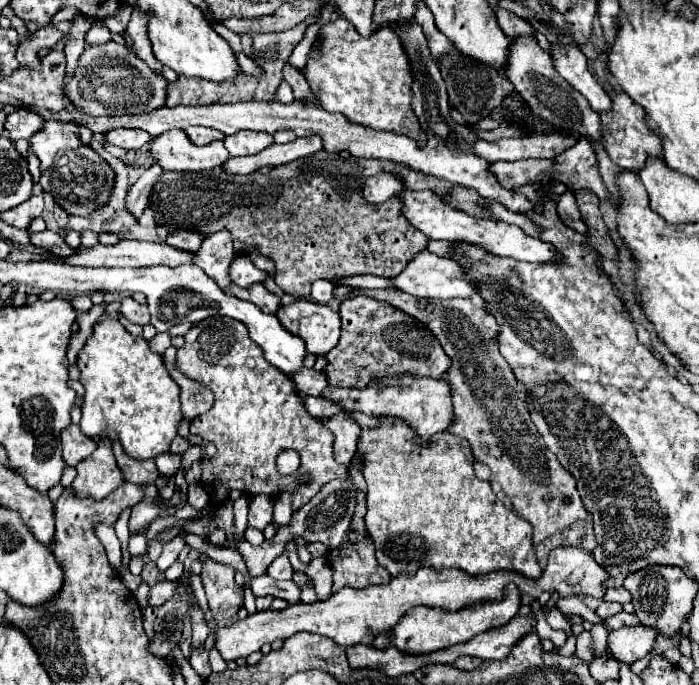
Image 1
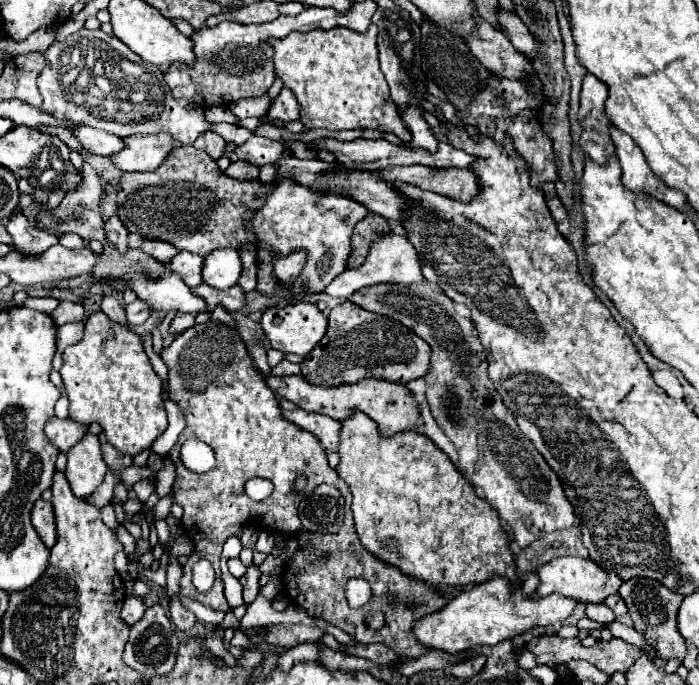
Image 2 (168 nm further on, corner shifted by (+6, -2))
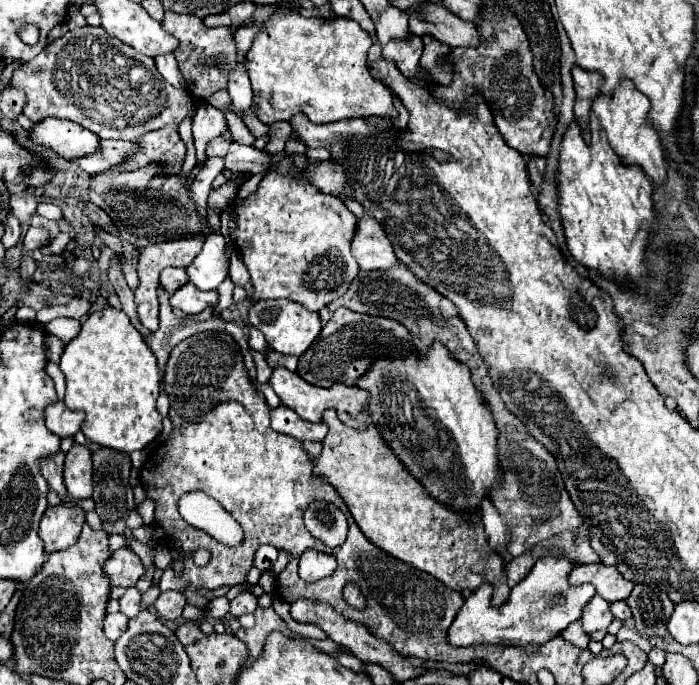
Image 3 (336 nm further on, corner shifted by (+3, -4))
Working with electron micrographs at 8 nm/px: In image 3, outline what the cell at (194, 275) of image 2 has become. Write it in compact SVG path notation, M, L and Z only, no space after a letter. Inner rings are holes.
M165 268L159 276L159 286L173 294L187 282L187 272L183 268Z

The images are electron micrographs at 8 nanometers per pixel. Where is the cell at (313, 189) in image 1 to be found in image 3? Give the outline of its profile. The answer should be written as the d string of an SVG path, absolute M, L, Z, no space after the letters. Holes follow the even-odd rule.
M155 166L139 168L133 172L99 172L91 178L87 190L87 200L105 210L115 222L119 236L135 248L191 236L199 230L209 234L209 222L201 222L199 214L195 212L195 204L191 204L189 198L189 186L183 186L183 178L179 178L177 174L169 178L159 176L159 172L155 172Z

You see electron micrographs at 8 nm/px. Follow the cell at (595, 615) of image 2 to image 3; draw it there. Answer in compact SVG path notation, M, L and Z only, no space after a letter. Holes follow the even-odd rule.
M595 596L591 604L583 610L583 616L581 616L581 624L587 632L607 628L611 622L613 622L613 614L609 610L609 602L603 600L601 596Z

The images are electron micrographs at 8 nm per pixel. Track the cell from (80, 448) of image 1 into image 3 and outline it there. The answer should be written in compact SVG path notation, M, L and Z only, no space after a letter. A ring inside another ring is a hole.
M57 400L55 404L49 404L45 408L45 424L51 432L55 432L59 438L65 436L75 436L75 432L81 430L81 422L83 422L83 412L79 410L69 410L61 400Z

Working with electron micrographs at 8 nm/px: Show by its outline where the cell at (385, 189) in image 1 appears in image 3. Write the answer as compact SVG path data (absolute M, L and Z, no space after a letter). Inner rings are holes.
M269 172L259 182L257 190L235 206L235 214L235 248L241 252L241 260L251 274L255 288L253 300L287 298L319 312L323 306L343 296L359 272L359 264L349 252L351 236L355 234L355 214L351 214L337 196L323 194L317 190L317 186L301 180L297 172Z

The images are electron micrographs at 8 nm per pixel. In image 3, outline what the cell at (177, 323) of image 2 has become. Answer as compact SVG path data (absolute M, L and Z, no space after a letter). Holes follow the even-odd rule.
M187 282L171 296L171 306L185 312L185 314L199 314L207 306L217 304L217 300L219 300L219 296L215 290L201 292L191 282Z

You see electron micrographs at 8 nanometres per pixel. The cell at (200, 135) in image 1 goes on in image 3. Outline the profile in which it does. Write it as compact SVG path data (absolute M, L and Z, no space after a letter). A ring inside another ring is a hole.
M217 136L217 138L213 138L213 140L207 144L207 156L209 156L209 158L211 158L211 156L219 156L219 158L223 158L223 156L227 154L229 146L231 146L231 142L229 142L227 138Z

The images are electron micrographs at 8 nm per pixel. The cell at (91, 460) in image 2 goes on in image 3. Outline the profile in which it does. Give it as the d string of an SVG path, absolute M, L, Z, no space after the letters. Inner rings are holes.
M73 444L73 448L65 454L63 482L67 494L71 494L73 498L91 498L93 464L91 464L91 452L85 446Z

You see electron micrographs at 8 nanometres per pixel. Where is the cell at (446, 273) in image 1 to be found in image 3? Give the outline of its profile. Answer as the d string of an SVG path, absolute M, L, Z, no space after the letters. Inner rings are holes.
M367 214L357 218L351 254L357 258L361 270L383 270L399 264L383 226L379 226L379 222L371 220Z

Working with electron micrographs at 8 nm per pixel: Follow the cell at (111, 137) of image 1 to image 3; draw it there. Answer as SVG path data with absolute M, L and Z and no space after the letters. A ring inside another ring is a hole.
M45 118L37 122L29 130L29 138L67 160L83 158L99 148L99 138L93 132L87 132L79 124L67 122L65 118Z

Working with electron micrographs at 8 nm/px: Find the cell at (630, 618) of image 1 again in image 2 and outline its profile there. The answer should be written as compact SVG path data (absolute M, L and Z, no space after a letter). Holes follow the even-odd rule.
M610 622L608 624L608 630L612 632L612 636L616 636L616 638L622 638L622 640L626 640L626 642L630 642L630 644L634 644L634 646L640 646L640 648L644 648L644 652L650 656L650 658L654 658L656 654L654 654L654 650L648 646L648 642L634 630L634 628L630 628L630 626L624 626L624 624L620 624L620 622Z

